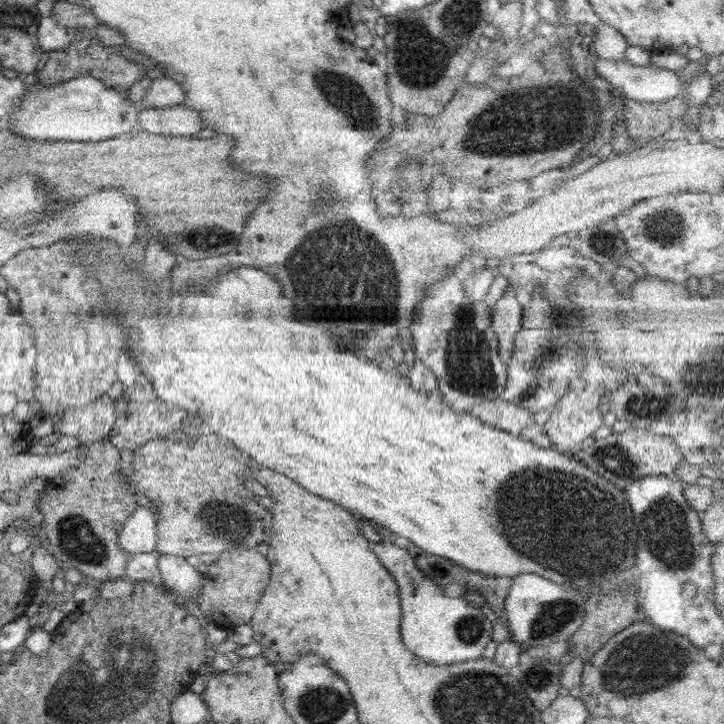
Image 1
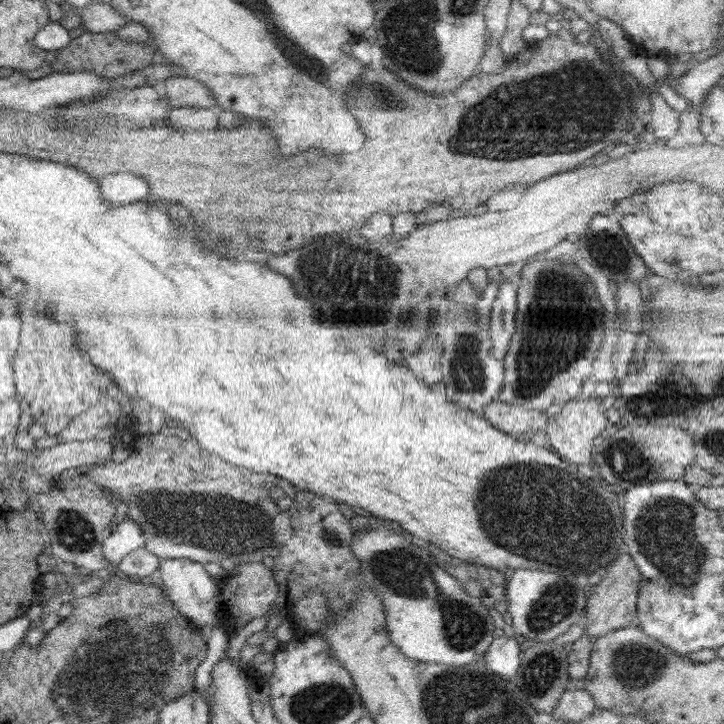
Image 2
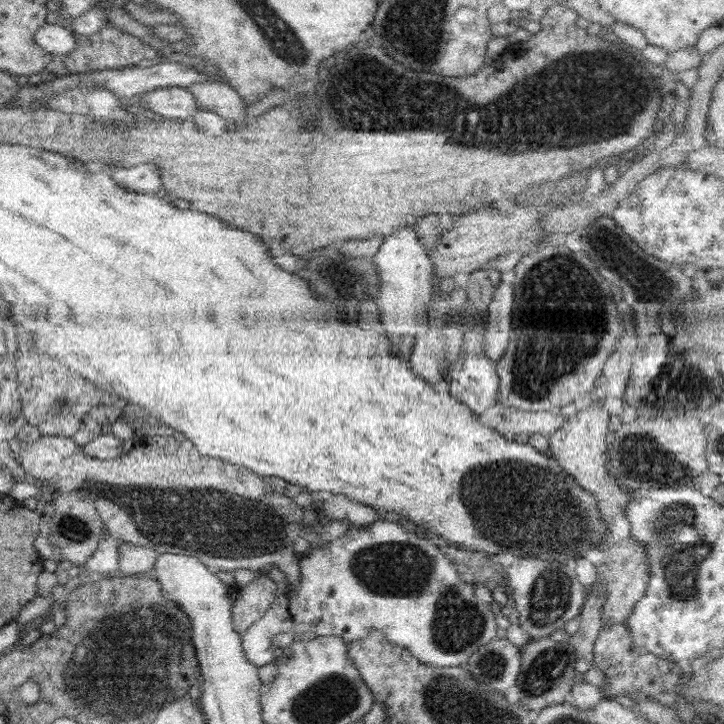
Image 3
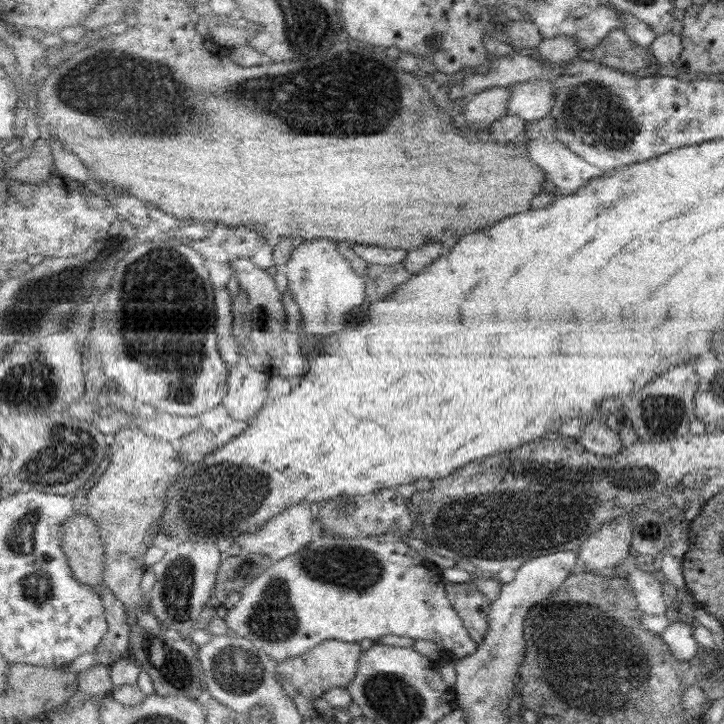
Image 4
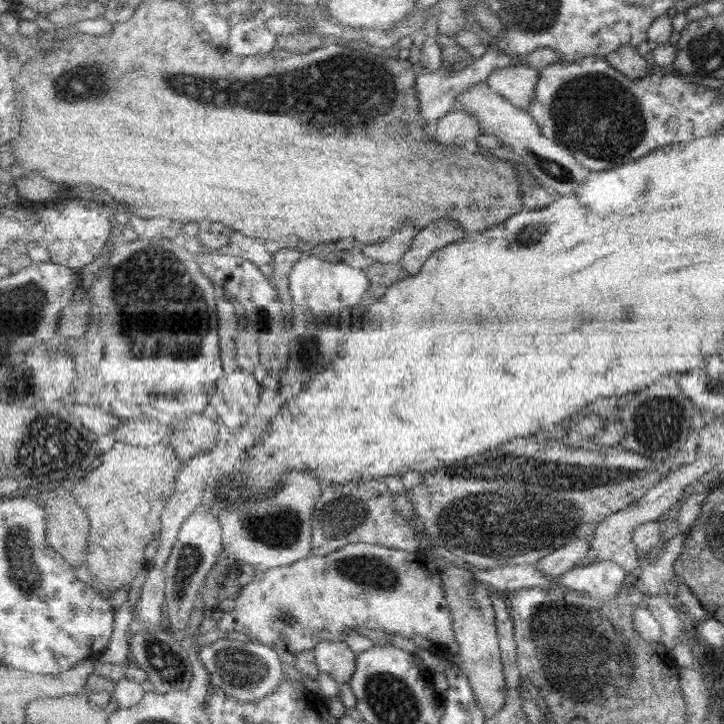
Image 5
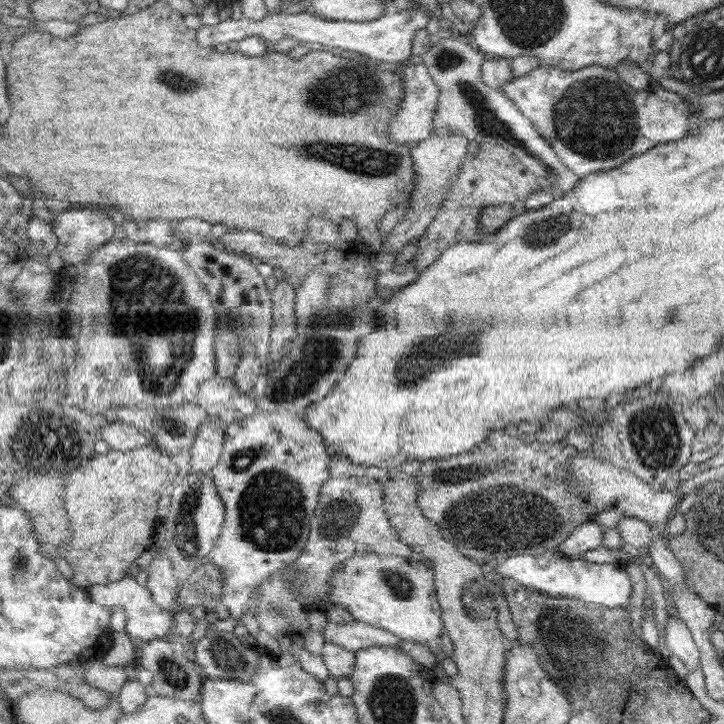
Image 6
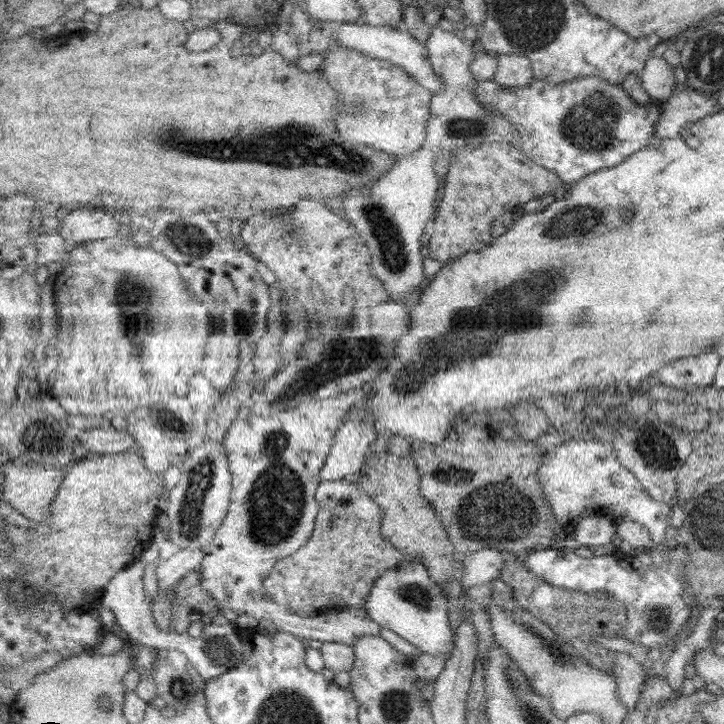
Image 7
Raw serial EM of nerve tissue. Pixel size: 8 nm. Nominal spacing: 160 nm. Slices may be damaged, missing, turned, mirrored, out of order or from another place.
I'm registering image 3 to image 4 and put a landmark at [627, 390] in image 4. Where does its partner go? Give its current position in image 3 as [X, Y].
[96, 390]

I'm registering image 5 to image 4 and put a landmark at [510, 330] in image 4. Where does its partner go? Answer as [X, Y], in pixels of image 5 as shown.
[510, 330]

